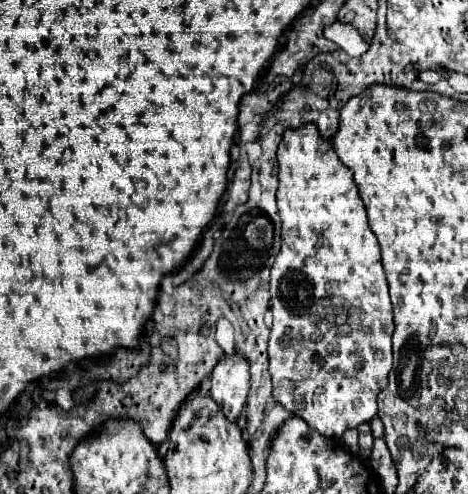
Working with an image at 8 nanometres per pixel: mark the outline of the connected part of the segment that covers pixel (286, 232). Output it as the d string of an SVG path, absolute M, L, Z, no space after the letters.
M313 124L301 126L297 130L285 132L279 152L279 190L277 190L277 204L281 214L281 250L271 266L271 312L273 312L273 326L269 336L269 372L273 378L273 398L287 408L291 414L303 418L313 430L325 434L329 438L339 438L347 428L357 428L363 422L369 422L377 414L377 394L381 388L387 386L387 374L393 364L391 354L391 334L393 334L393 310L389 300L387 278L379 258L379 242L373 230L367 224L367 212L363 200L359 196L357 184L353 180L353 170L347 168L335 154L333 146L319 138L319 130Z

